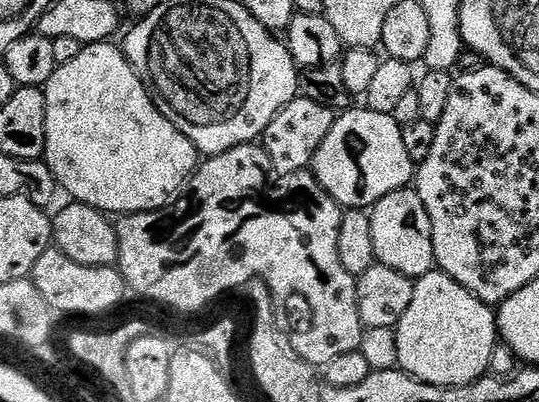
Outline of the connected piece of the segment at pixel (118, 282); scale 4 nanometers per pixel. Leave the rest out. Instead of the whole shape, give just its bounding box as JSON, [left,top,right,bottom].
[32,246,128,316]

